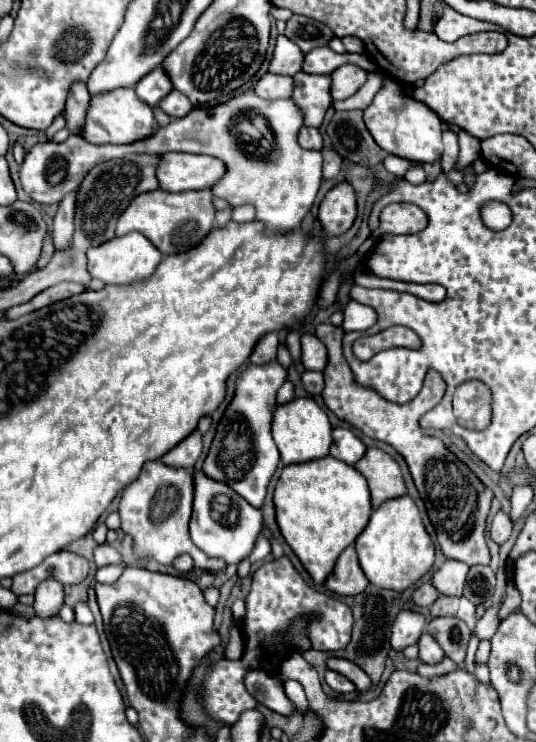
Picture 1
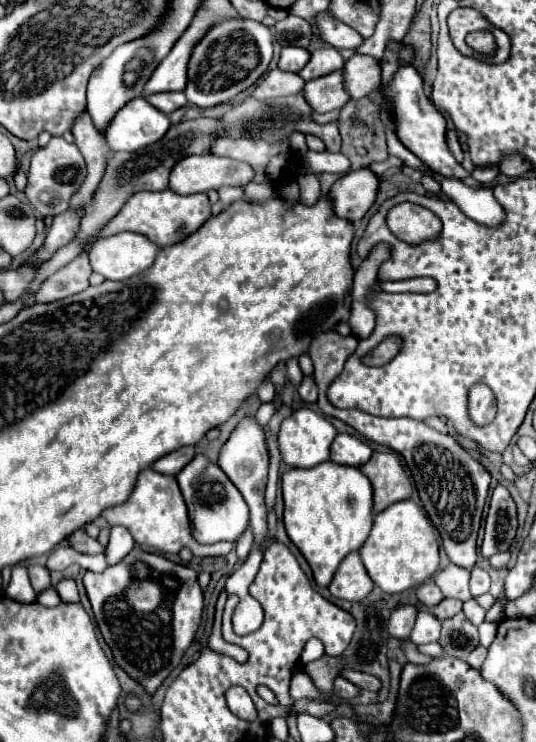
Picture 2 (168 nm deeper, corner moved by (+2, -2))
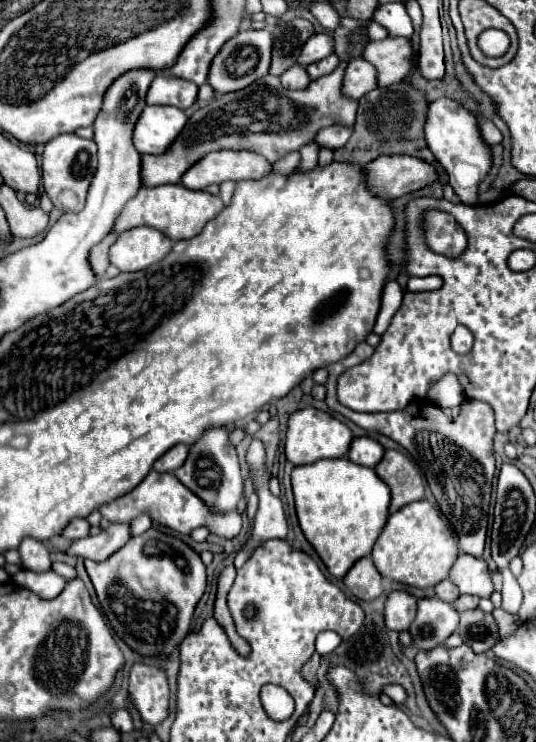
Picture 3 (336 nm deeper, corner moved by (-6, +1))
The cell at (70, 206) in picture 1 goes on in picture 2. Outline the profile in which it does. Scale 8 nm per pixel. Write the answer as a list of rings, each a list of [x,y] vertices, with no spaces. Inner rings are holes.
[[[87,112],[77,118],[71,132],[75,136],[75,144],[79,146],[81,154],[85,156],[85,162],[87,162],[87,180],[83,182],[81,190],[71,198],[71,208],[83,208],[93,198],[93,192],[97,190],[97,186],[105,174],[109,146],[107,146],[105,138],[93,126]]]

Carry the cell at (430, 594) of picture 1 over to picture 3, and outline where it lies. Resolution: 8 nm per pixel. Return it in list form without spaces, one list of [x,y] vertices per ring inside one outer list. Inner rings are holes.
[[[443,579],[441,583],[435,585],[435,595],[441,601],[445,601],[445,603],[453,603],[459,597],[459,591],[457,591],[457,587],[449,579]]]

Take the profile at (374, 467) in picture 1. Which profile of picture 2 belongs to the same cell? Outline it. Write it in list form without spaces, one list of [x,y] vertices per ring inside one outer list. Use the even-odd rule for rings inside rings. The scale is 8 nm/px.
[[[375,452],[371,460],[365,466],[361,466],[361,472],[373,484],[375,514],[383,512],[387,506],[395,502],[411,498],[411,482],[399,464],[399,458],[393,452],[387,452],[387,454]]]

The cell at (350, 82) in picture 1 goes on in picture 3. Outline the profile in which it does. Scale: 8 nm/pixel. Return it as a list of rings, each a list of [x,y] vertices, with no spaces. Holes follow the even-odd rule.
[[[401,37],[369,41],[361,53],[377,69],[377,87],[389,87],[401,81],[411,69],[411,55],[411,41]]]

